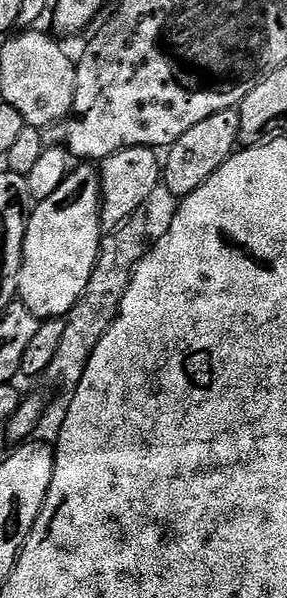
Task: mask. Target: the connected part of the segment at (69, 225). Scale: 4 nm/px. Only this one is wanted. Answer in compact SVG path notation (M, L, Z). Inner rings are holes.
M81 162L63 178L55 194L39 201L30 211L25 225L25 241L21 255L21 269L17 279L19 303L27 306L31 314L44 322L62 319L79 302L83 293L90 291L91 274L95 270L97 255L101 253L101 173L92 163Z

